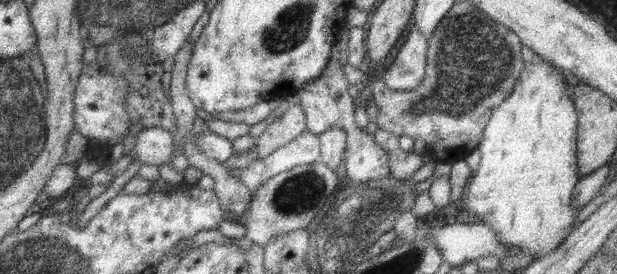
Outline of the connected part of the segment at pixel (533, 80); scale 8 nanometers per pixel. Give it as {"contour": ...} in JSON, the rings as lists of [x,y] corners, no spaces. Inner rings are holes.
{"contour":[[[534,56],[532,63],[523,66],[523,70],[519,72],[519,78],[515,82],[515,86],[511,89],[509,96],[503,99],[503,102],[490,114],[488,121],[486,122],[485,129],[482,133],[481,141],[477,146],[477,150],[480,152],[480,161],[476,170],[471,173],[467,184],[465,184],[462,192],[462,196],[459,200],[461,206],[475,221],[485,223],[498,238],[498,241],[505,243],[513,252],[529,252],[533,254],[534,258],[541,255],[548,254],[551,249],[554,249],[561,241],[564,240],[566,234],[571,232],[571,224],[573,219],[577,216],[579,208],[572,206],[572,190],[576,185],[576,182],[581,178],[577,174],[576,167],[576,135],[577,135],[577,111],[574,107],[574,100],[572,99],[572,90],[569,88],[563,76],[561,76],[561,70],[547,62],[543,62],[541,59]]]}

